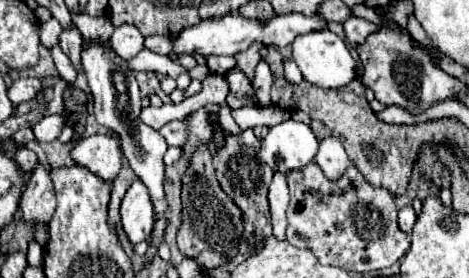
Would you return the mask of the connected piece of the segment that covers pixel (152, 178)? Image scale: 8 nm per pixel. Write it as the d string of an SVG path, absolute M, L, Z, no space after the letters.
M86 41L86 45L82 47L82 71L88 77L88 85L92 89L92 97L94 97L94 113L98 123L110 127L114 133L118 133L122 137L122 149L124 149L124 157L128 159L130 167L136 171L136 175L140 177L140 181L148 187L154 209L156 209L156 225L154 225L154 233L152 233L152 247L148 249L146 257L154 257L158 251L158 245L162 243L162 233L166 227L164 221L164 211L166 211L166 201L164 201L164 163L162 163L162 155L168 149L166 141L158 135L158 131L154 131L152 127L140 123L138 115L140 115L140 89L138 83L128 67L128 63L118 55L112 47L108 47L106 41L94 43L94 41Z

